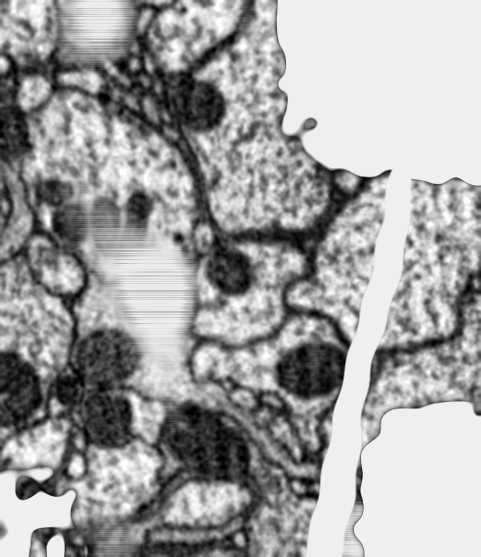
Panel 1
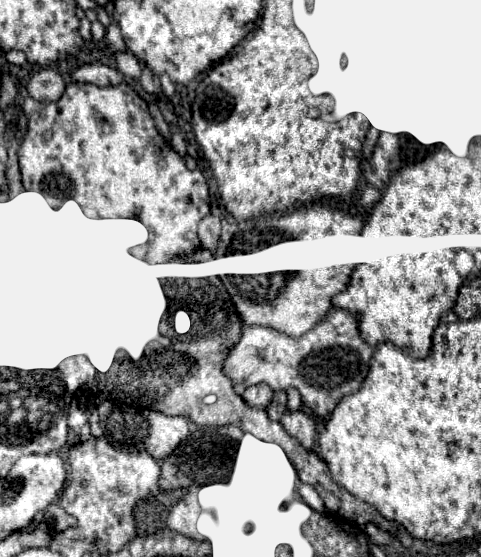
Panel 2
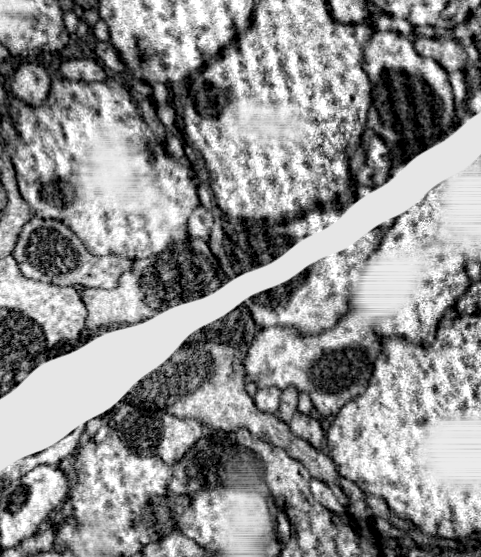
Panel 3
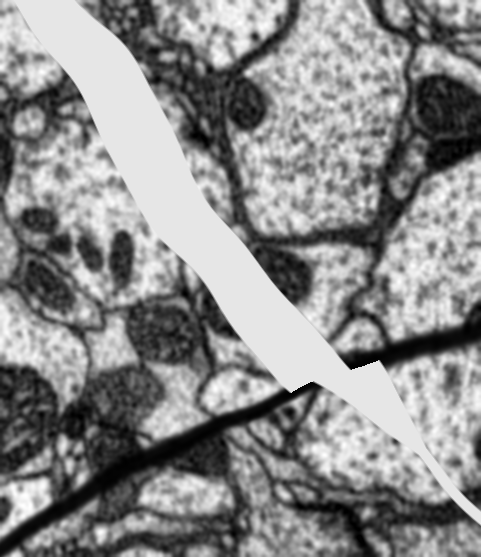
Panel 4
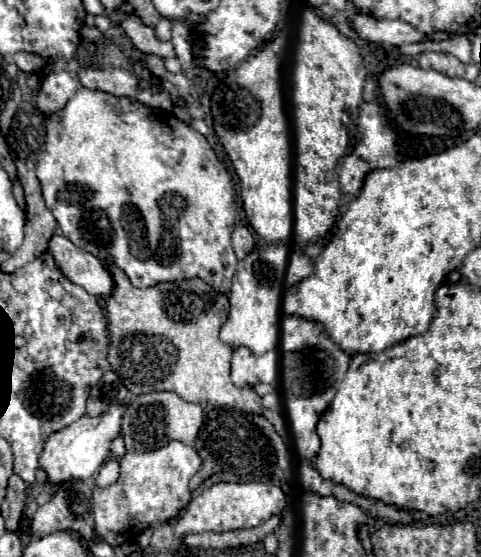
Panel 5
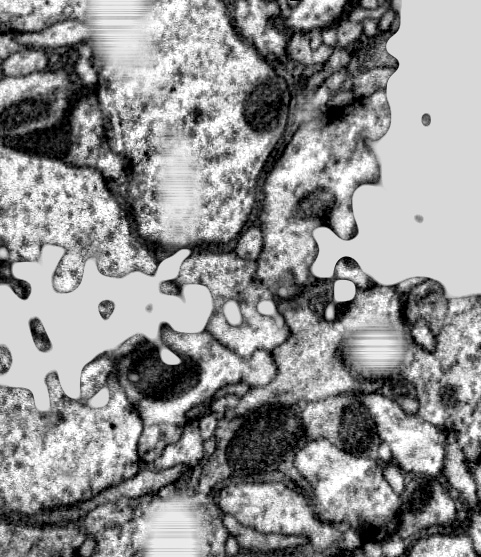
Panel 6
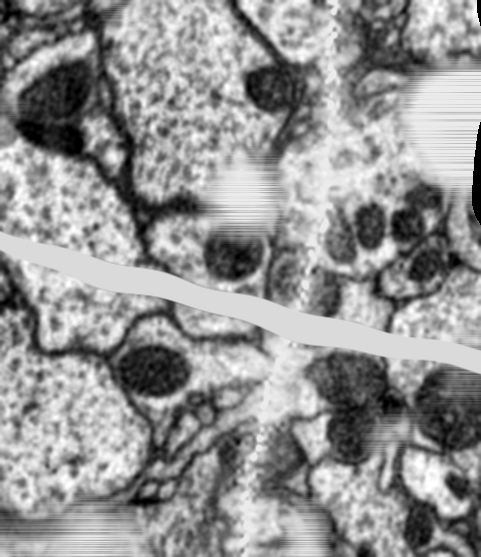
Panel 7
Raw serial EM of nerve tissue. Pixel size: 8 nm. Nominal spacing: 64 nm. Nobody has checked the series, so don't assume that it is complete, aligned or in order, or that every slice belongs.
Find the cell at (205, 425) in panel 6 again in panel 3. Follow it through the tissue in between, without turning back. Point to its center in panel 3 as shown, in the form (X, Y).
(289, 402)

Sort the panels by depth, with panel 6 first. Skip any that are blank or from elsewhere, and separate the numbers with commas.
6, 5, 1, 7, 4, 2, 3

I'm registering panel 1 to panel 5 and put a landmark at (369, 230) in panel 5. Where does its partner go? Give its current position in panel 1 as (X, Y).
(364, 228)

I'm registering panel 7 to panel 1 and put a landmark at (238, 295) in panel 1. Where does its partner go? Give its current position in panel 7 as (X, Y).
(228, 277)

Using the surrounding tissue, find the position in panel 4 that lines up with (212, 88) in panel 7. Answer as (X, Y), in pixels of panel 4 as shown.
(300, 123)

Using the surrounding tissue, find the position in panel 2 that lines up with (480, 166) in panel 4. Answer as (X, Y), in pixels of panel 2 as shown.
(450, 160)

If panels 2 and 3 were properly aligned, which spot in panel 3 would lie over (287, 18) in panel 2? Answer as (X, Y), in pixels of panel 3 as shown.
(279, 15)

